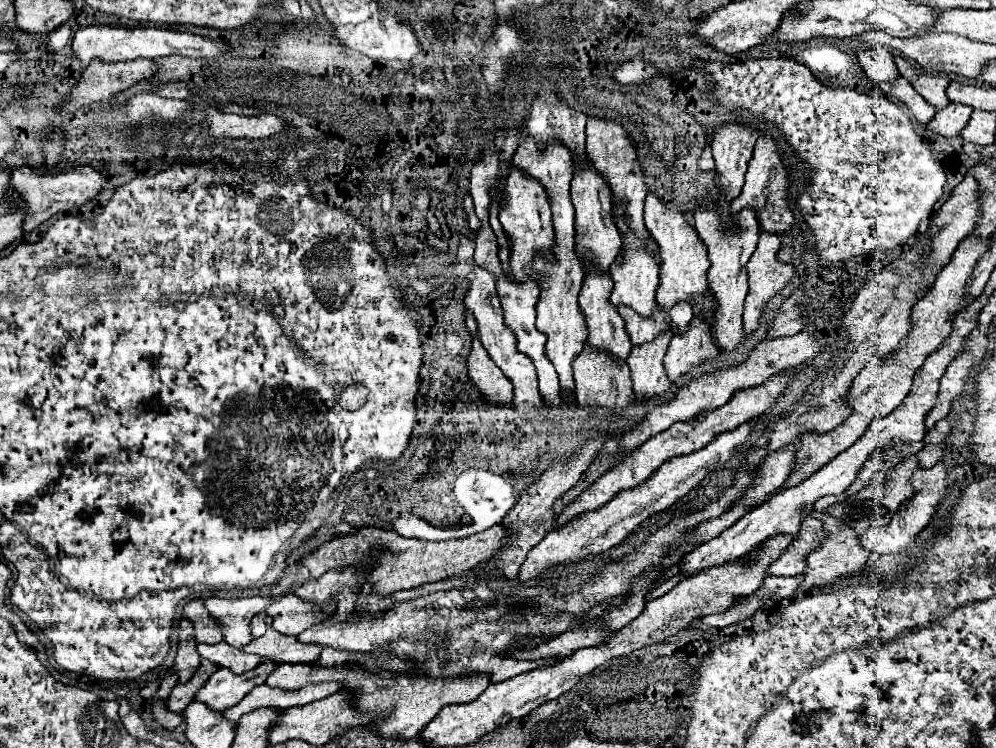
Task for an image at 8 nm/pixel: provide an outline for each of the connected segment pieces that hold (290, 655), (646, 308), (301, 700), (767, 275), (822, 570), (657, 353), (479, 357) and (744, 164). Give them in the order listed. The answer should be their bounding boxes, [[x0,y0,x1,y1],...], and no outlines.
[[244,630,322,662],[610,218,658,316],[224,682,342,722],[744,232,794,332],[798,510,870,592],[626,330,674,398],[466,312,512,404],[712,124,756,204]]

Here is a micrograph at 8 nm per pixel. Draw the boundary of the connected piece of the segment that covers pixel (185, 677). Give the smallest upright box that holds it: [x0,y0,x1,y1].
[170,638,200,682]

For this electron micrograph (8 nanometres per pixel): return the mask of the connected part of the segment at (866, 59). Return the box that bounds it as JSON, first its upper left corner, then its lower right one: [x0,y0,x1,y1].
[858,46,900,84]

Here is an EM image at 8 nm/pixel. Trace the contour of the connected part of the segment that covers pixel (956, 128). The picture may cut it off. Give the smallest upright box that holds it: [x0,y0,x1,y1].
[926,104,972,138]

